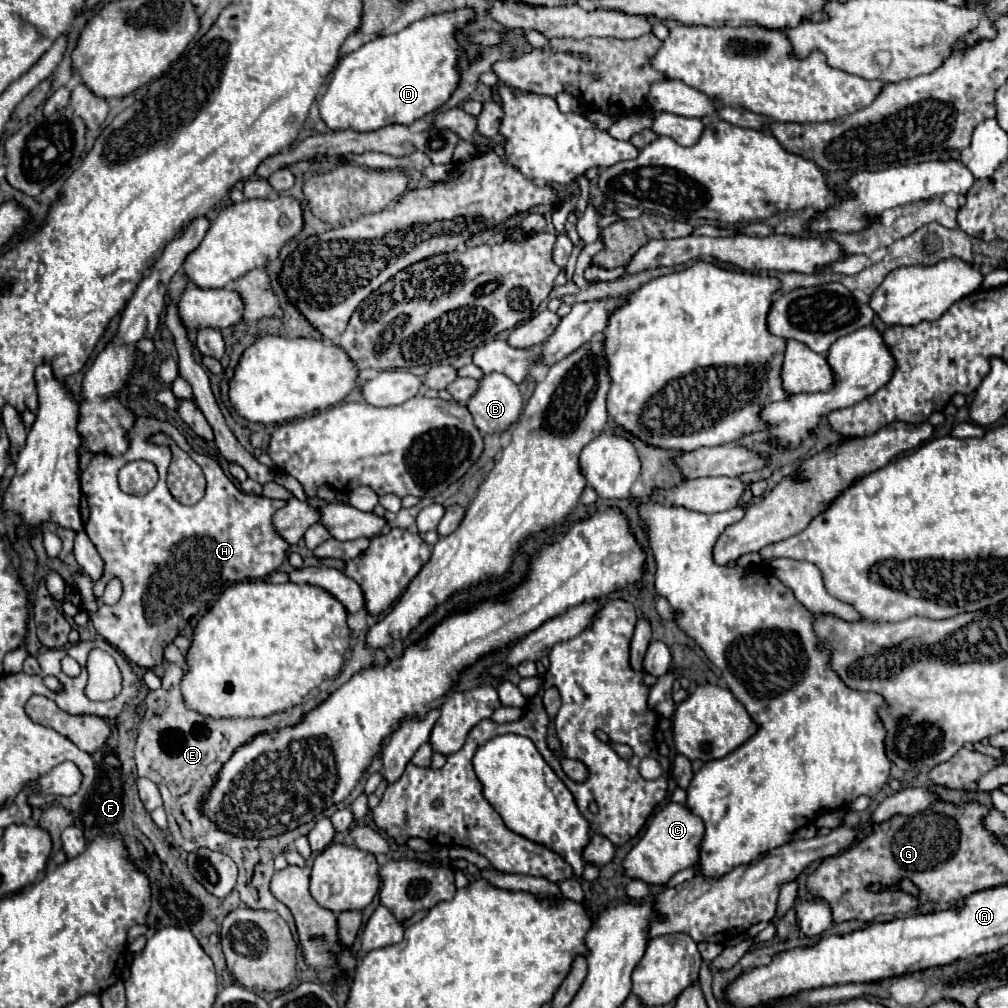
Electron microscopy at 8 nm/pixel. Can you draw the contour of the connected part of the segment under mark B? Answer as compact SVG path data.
M498 372L484 374L478 384L480 388L466 404L476 428L486 434L508 430L522 410L522 394L518 386Z

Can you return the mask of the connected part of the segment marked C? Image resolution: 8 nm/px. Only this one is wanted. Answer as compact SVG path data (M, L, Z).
M668 802L654 814L652 822L648 824L644 836L638 844L624 856L622 860L622 874L632 880L644 880L646 884L664 884L676 872L690 868L698 860L698 844L704 834L704 824L692 810L684 804Z

